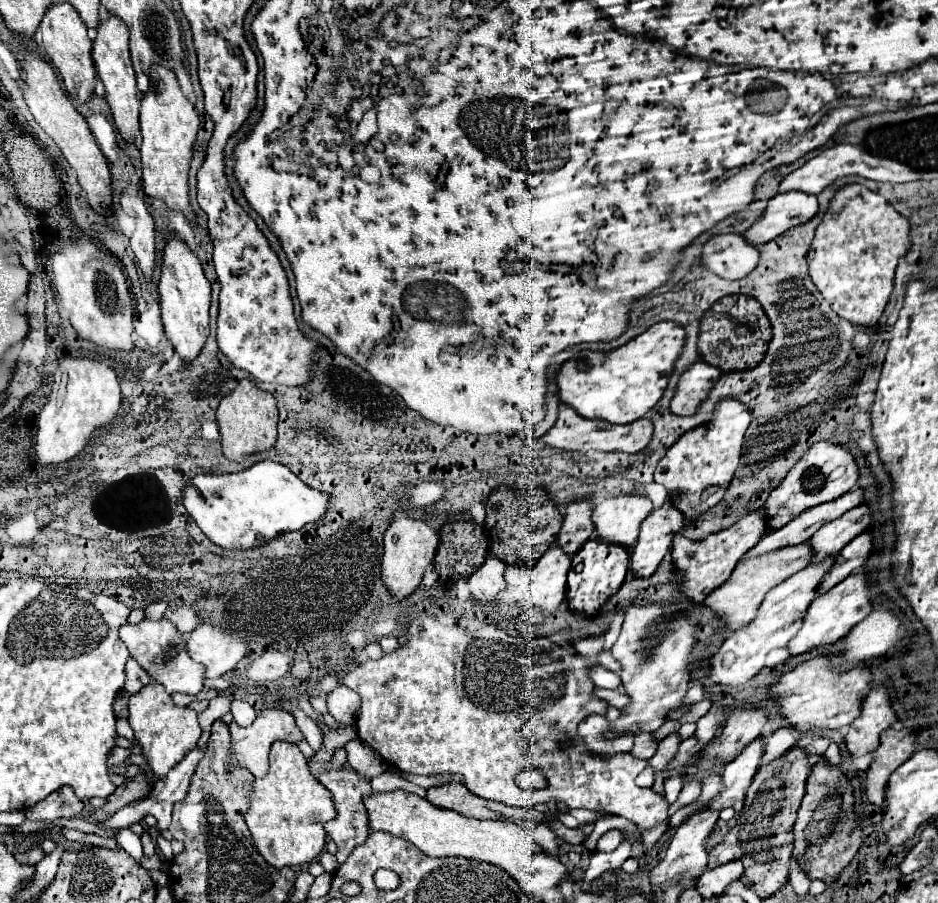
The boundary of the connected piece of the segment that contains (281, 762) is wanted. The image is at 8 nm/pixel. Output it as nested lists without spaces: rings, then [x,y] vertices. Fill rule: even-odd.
[[[274,742],[270,750],[270,770],[264,778],[256,778],[248,792],[250,808],[244,814],[248,830],[258,852],[274,868],[298,866],[312,862],[326,844],[324,824],[336,816],[332,796],[310,774],[308,760],[296,744]]]

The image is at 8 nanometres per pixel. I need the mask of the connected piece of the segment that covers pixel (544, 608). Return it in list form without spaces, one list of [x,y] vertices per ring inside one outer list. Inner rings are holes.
[[[552,544],[532,568],[524,568],[518,564],[508,566],[504,572],[506,588],[502,590],[502,594],[498,594],[496,602],[500,606],[520,604],[520,608],[524,612],[530,612],[530,614],[518,616],[518,620],[522,620],[526,624],[534,624],[538,618],[542,618],[542,614],[552,614],[566,596],[566,576],[570,570],[570,560],[572,560],[572,556],[566,554],[560,544]]]

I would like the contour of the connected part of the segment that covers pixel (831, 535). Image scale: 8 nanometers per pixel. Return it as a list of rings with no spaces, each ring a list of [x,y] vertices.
[[[866,500],[840,516],[838,520],[832,520],[830,524],[824,524],[814,536],[812,536],[812,548],[816,552],[814,560],[822,560],[822,556],[828,556],[830,552],[840,552],[852,538],[862,534],[870,526],[872,518],[872,504]]]

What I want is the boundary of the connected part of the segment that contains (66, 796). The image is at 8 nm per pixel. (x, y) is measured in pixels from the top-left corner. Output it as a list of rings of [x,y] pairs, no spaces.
[[[62,786],[58,792],[52,792],[42,802],[26,810],[28,820],[56,820],[56,818],[74,818],[74,790]]]

